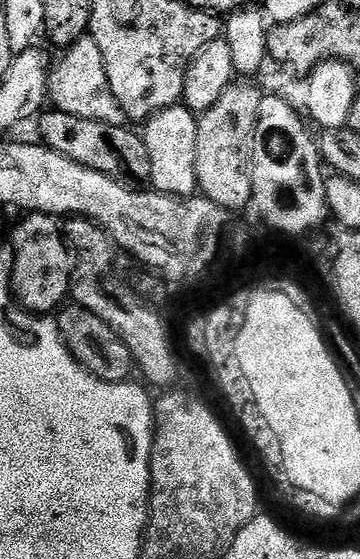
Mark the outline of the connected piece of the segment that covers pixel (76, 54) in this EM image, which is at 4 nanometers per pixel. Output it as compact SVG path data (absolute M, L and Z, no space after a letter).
M91 36L79 38L63 51L60 63L51 67L48 75L48 96L51 105L62 112L70 112L70 116L82 116L82 120L98 120L102 124L125 125L122 104L114 100L114 92L110 92L110 80L106 80L106 64L102 64L102 52Z

